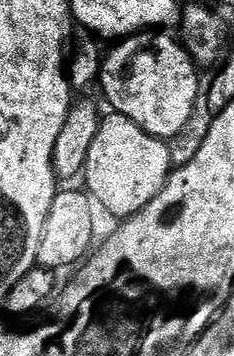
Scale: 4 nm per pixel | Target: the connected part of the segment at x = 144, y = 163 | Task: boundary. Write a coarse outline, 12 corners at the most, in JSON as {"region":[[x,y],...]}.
{"region":[[115,111],[90,143],[82,181],[127,219],[162,191],[167,140]]}

